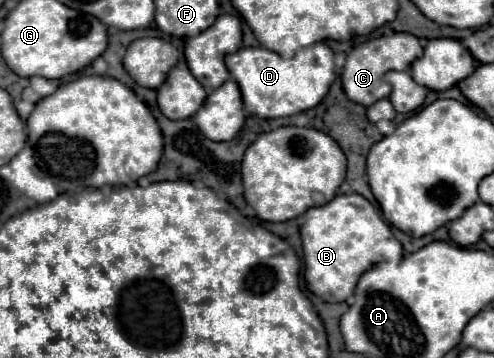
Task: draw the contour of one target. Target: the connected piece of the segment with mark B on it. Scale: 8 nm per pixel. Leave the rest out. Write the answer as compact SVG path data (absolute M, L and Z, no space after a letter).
M337 194L331 202L309 208L301 226L305 280L309 290L325 302L345 302L365 270L379 262L399 262L403 248L391 234L383 214L361 194Z

